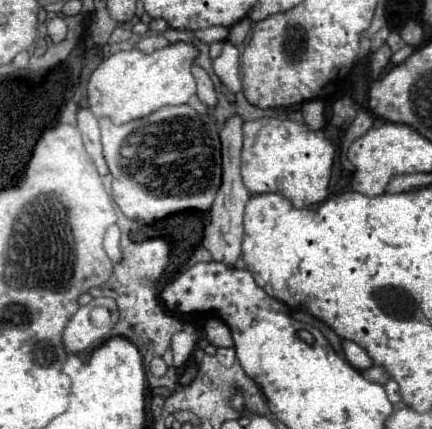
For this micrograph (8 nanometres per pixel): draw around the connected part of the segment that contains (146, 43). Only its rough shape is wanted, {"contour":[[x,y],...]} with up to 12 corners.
{"contour":[[146,35],[136,43],[140,51],[152,53],[168,45],[164,35]]}

